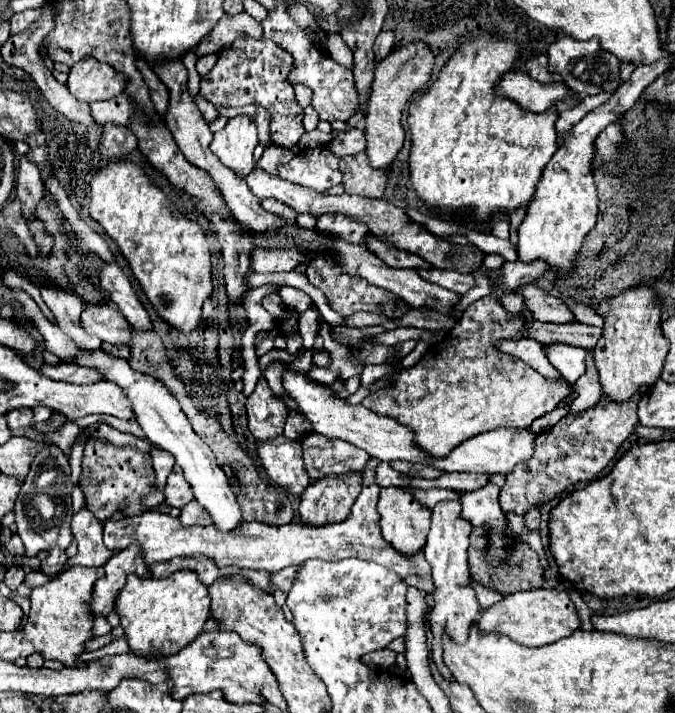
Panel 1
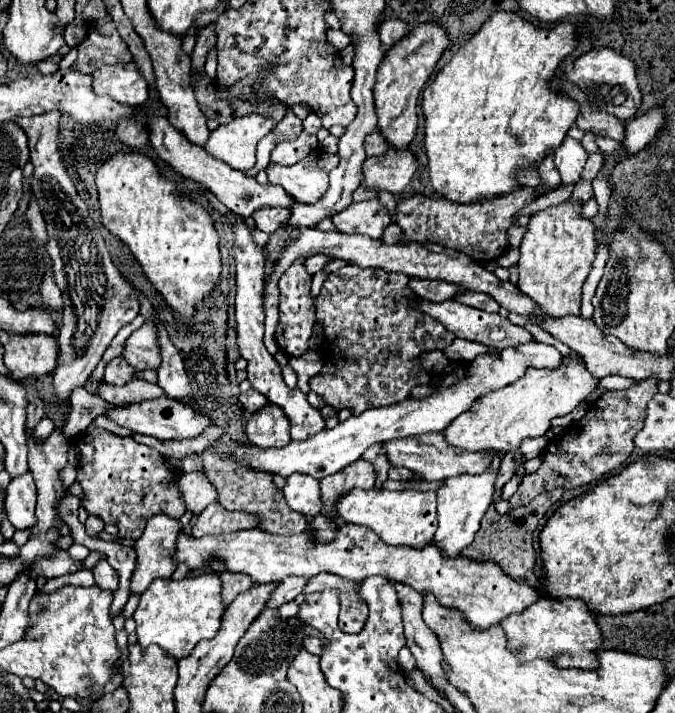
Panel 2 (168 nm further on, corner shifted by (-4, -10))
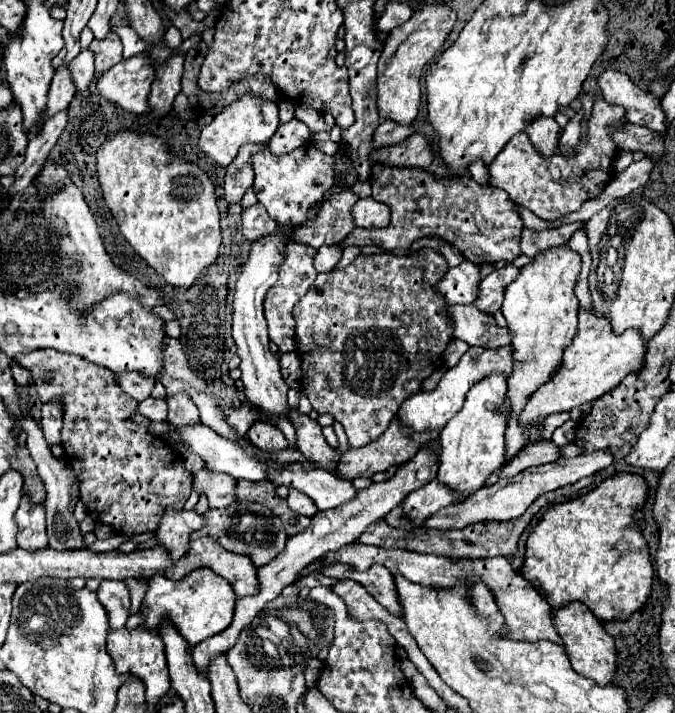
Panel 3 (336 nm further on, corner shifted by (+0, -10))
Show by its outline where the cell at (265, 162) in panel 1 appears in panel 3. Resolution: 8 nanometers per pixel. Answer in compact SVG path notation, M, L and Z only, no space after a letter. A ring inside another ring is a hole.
M299 120L285 122L277 128L273 138L269 140L269 148L273 154L287 154L287 152L303 146L309 140L309 134L311 132L303 122L299 122Z

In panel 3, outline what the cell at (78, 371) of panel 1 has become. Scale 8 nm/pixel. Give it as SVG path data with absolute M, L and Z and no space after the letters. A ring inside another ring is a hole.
M147 398L139 402L139 414L149 418L151 422L167 422L167 402L157 398Z

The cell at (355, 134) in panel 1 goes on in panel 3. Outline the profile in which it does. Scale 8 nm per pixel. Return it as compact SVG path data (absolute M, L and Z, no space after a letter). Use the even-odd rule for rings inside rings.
M383 120L379 128L373 134L373 146L383 148L383 146L393 146L397 142L403 142L407 136L411 136L415 130L413 126L399 126L397 122Z

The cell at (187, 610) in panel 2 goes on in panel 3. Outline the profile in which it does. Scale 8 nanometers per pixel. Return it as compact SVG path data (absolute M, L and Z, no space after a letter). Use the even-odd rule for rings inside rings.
M197 568L191 574L187 574L181 580L171 580L167 576L153 576L149 580L149 590L143 600L143 616L145 616L145 628L155 630L159 628L161 620L171 620L179 634L191 644L199 644L205 638L219 634L223 628L231 624L233 610L235 610L235 592L231 584L215 574L211 568Z

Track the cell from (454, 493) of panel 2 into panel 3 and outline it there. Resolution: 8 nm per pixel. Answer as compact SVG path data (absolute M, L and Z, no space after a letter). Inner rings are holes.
M489 374L481 382L477 382L465 398L463 408L447 422L441 430L441 462L437 480L447 484L459 496L471 496L479 488L483 488L485 478L495 470L503 468L505 462L505 428L507 414L497 412L505 402L507 392L507 376L505 374Z

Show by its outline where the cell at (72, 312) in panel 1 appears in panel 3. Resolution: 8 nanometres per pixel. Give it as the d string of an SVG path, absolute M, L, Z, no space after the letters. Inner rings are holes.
M137 372L115 374L115 380L121 386L121 390L127 392L129 396L133 396L137 402L143 402L143 398L149 398L151 396L151 390L155 386L155 382L151 378L143 378Z

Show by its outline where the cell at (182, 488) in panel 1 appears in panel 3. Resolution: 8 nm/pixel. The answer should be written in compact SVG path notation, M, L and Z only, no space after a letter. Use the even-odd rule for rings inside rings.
M203 468L193 476L193 486L199 490L199 494L207 494L209 508L225 508L235 502L237 480L229 474L215 474Z

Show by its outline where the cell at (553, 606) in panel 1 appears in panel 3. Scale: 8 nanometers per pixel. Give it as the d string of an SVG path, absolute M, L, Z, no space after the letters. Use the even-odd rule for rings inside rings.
M571 602L559 610L553 610L553 624L559 636L563 638L563 646L573 670L585 678L595 680L599 686L611 684L617 668L615 640L605 632L603 624L591 614L591 610L581 602Z

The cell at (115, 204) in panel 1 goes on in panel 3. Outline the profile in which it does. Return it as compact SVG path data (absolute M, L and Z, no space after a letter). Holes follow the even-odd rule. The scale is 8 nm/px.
M119 130L113 138L105 140L97 150L97 174L103 188L105 202L117 220L121 234L133 246L133 250L155 268L169 284L179 284L189 288L195 278L215 262L221 246L221 226L219 208L215 196L215 184L209 174L171 152L163 138L137 130Z

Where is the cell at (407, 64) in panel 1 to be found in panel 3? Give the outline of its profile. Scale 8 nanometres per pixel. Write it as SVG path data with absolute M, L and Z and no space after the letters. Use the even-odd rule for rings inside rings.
M423 6L413 16L389 32L379 58L377 74L377 108L383 120L393 120L401 126L411 124L421 104L421 74L425 64L441 50L445 38L455 24L455 12L449 6Z

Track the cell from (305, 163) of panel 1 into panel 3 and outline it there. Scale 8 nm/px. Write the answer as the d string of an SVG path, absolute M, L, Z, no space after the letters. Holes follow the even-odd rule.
M305 144L299 150L281 156L271 154L269 146L265 146L261 152L253 154L253 170L253 192L257 194L257 200L267 208L269 216L283 226L299 226L307 220L307 210L321 202L323 194L331 188L335 178L335 158L323 154L313 144Z

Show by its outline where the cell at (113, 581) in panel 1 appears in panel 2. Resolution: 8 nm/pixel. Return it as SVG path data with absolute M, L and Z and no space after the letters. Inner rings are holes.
M157 514L147 520L143 536L133 546L137 552L137 564L131 576L131 594L141 594L155 578L171 578L175 572L171 552L179 532L179 520L165 514Z

